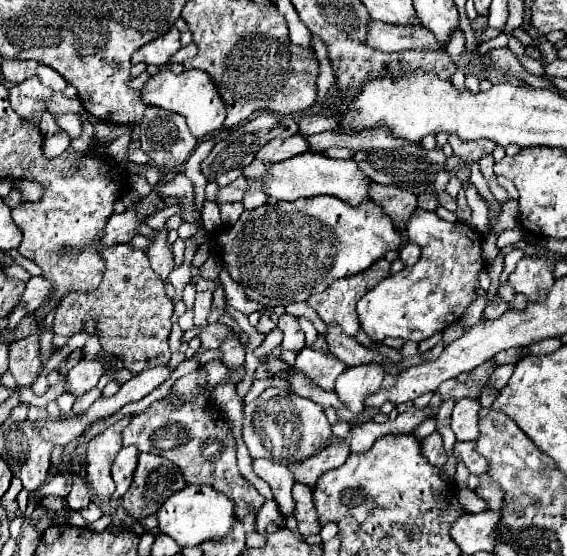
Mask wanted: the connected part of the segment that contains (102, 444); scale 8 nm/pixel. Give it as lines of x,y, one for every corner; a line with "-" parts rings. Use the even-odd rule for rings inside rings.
132,416
122,418
108,430
104,430
100,436
90,440
86,450
86,484
90,490
100,496
108,498
114,494
114,480
110,476
110,466
114,462
114,456
122,448
120,434
124,430
124,424
130,422

